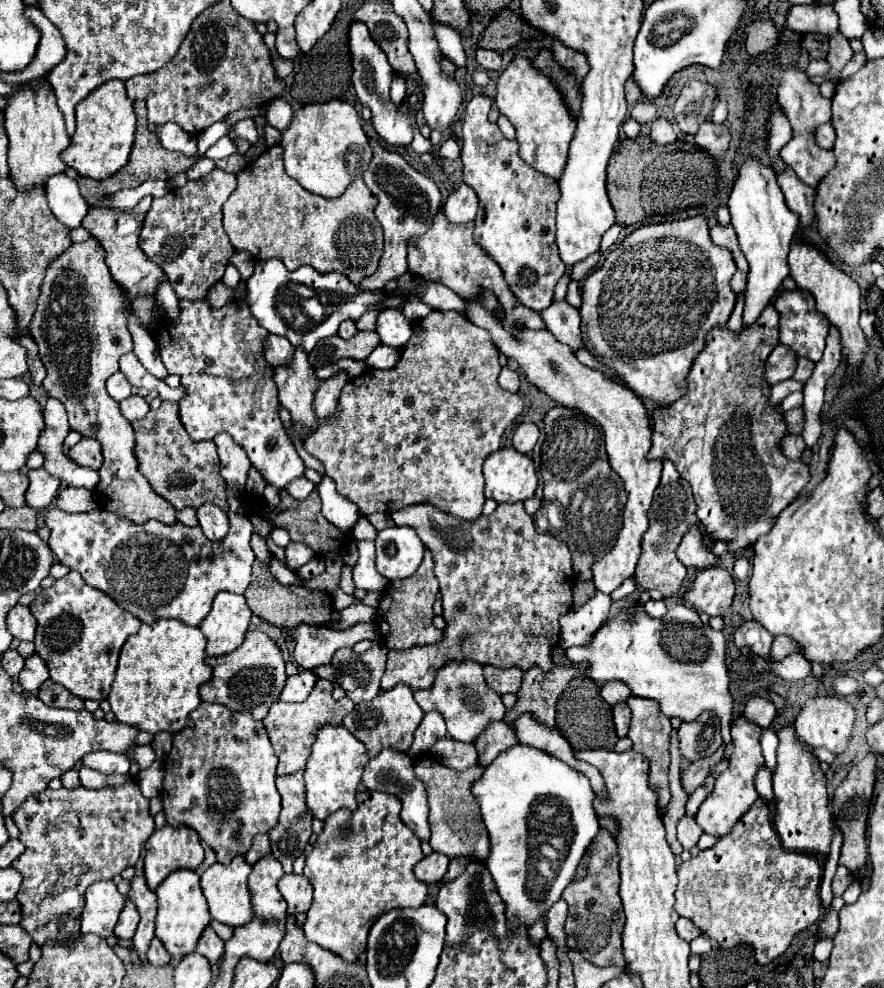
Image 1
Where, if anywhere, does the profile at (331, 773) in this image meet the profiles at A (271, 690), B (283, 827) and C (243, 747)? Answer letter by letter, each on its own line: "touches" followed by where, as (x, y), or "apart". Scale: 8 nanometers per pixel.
A: apart
B: touches (304, 795)
C: apart

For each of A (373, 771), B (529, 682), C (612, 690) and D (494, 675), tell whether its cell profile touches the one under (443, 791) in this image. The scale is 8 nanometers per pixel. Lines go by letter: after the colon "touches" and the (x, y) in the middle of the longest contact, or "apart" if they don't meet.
A: touches (427, 797)
B: apart
C: apart
D: apart

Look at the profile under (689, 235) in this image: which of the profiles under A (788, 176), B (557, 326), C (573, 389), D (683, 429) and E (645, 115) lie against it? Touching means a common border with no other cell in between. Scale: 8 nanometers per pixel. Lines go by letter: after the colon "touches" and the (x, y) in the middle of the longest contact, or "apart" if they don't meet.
A: apart
B: touches (581, 327)
C: touches (635, 393)
D: touches (690, 369)
E: apart

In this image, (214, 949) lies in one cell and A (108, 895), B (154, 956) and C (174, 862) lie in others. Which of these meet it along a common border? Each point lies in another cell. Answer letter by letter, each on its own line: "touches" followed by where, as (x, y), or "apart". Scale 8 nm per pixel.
A: apart
B: apart
C: apart

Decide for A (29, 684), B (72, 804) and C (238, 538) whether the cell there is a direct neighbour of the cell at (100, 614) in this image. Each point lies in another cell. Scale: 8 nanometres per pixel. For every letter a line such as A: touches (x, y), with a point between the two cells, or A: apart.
A: touches (44, 662)
B: apart
C: touches (107, 595)

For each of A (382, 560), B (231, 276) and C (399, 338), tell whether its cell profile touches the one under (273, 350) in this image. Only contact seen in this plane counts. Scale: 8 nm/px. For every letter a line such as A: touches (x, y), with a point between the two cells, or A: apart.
A: apart
B: apart
C: apart

